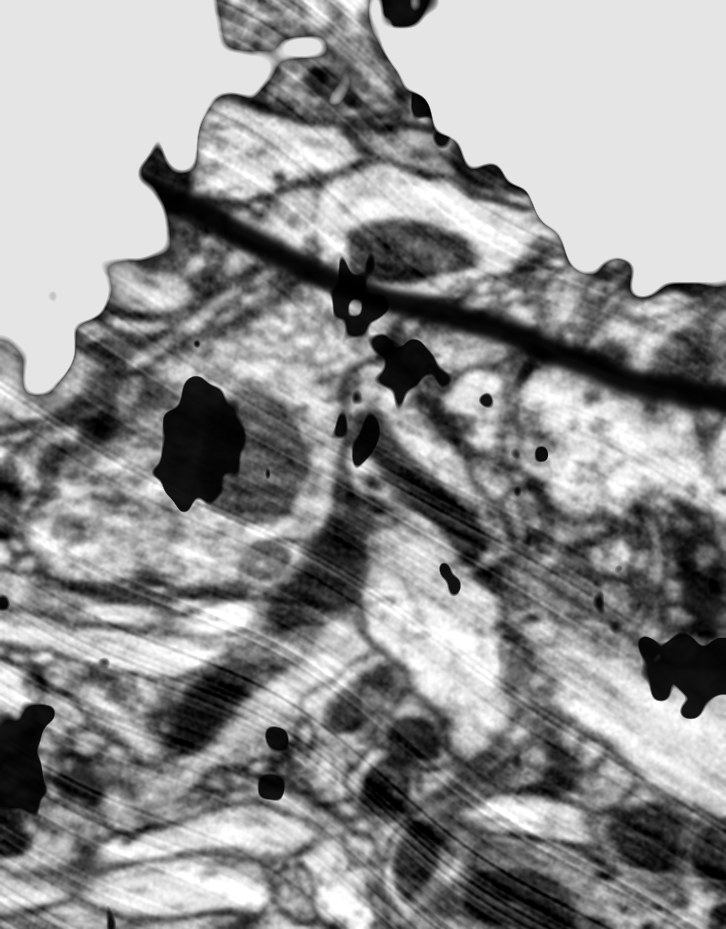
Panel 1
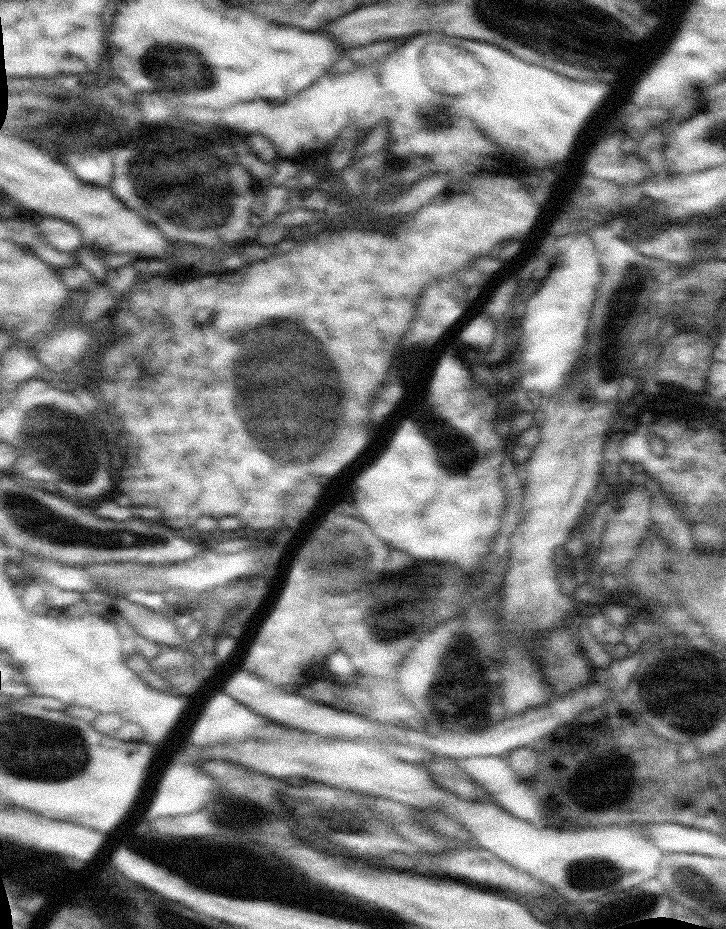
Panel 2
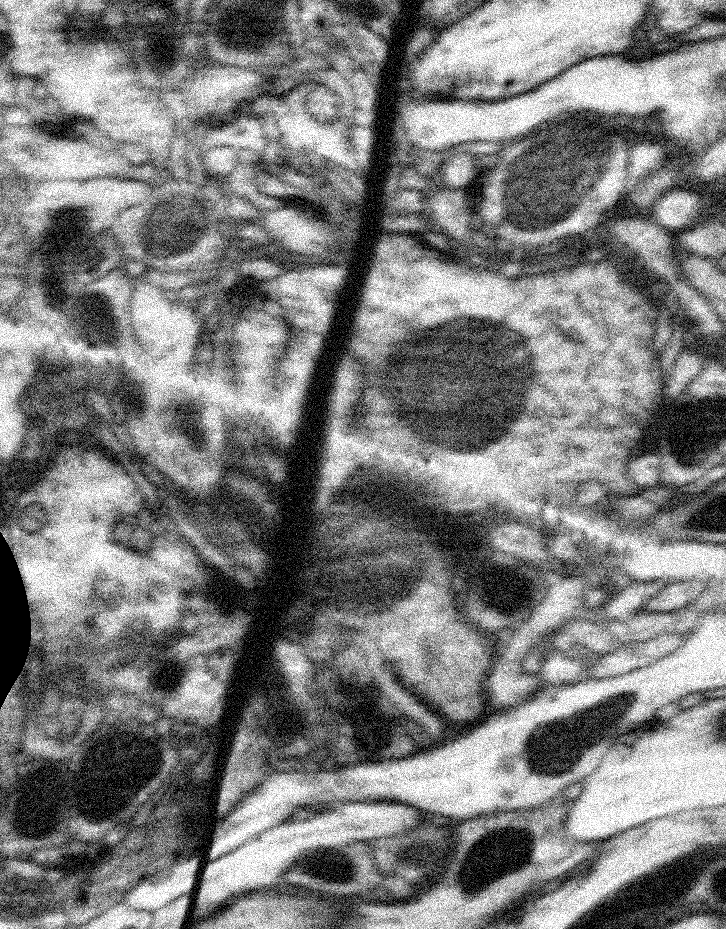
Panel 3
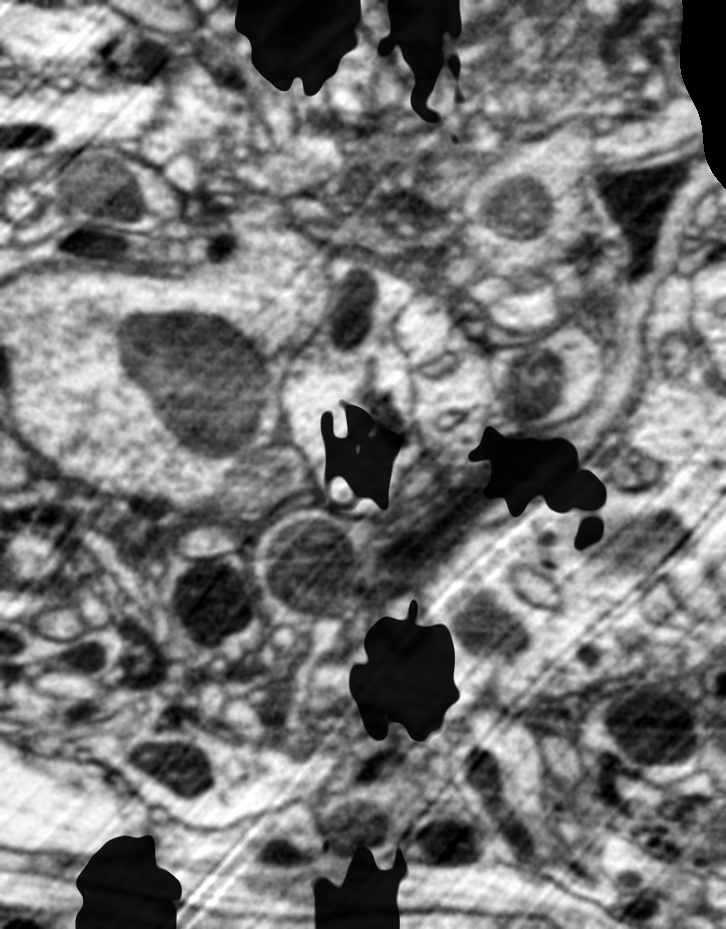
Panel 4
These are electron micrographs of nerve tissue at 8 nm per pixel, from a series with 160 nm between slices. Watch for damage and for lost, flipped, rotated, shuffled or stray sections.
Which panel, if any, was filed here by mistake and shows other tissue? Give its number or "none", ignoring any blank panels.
none

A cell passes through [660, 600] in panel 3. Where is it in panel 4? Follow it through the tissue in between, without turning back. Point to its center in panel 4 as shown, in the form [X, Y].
[61, 624]

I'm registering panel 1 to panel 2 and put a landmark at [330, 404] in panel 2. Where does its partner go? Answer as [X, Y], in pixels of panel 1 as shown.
[296, 465]

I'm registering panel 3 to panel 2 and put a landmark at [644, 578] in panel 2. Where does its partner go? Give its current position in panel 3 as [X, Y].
[158, 651]

